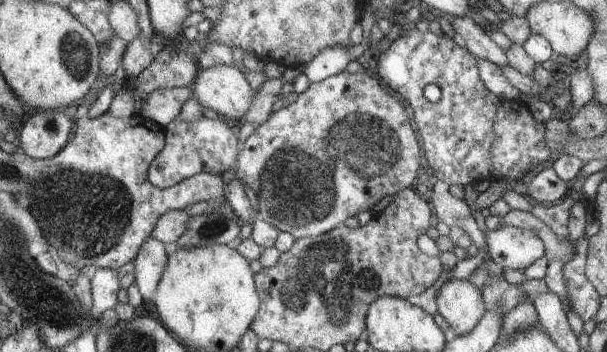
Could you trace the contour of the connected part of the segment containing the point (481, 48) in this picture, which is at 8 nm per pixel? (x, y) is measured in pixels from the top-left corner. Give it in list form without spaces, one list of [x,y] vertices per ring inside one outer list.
[[[469,16],[456,17],[454,30],[465,40],[465,48],[476,58],[487,59],[499,67],[508,65],[506,51],[503,51],[485,33],[484,29]]]

